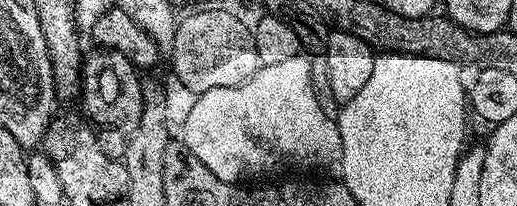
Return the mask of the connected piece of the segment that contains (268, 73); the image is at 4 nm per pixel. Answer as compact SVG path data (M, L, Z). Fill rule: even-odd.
M302 54L276 65L261 65L258 72L252 74L252 78L248 78L248 82L244 82L240 86L217 88L198 94L196 104L189 111L188 118L180 124L180 130L182 130L181 143L185 144L189 152L196 154L196 158L200 158L200 162L204 162L204 166L208 166L208 170L212 170L212 174L216 174L216 178L220 178L220 182L241 185L243 182L253 181L250 180L253 176L262 176L265 172L276 171L277 168L291 168L294 171L291 173L294 174L302 174L298 172L334 172L334 174L338 174L342 171L342 139L340 138L338 121L330 120L328 114L324 114L324 110L320 110L320 102L316 102L316 94L312 90L310 60Z

